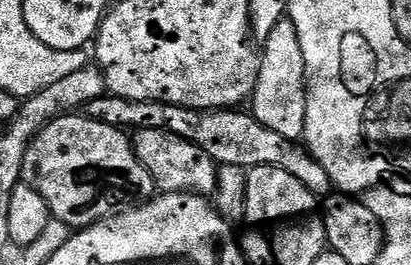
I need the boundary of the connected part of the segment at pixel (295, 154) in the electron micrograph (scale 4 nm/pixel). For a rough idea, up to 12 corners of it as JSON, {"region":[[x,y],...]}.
{"region":[[114,94],[89,119],[162,129],[218,165],[280,167],[333,190],[307,148],[240,109],[199,111]]}

